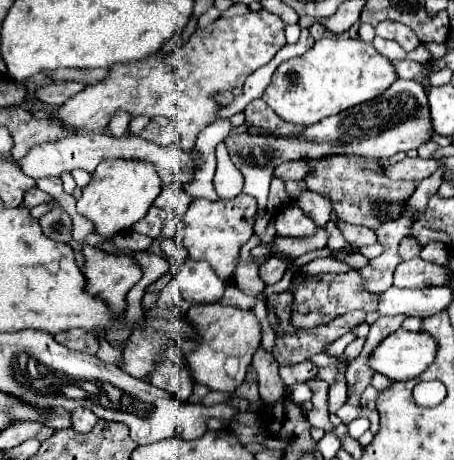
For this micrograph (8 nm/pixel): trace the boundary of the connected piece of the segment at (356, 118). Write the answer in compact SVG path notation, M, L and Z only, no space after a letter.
M396 80L380 98L368 100L360 106L352 106L340 114L328 116L312 126L306 126L298 136L272 136L272 134L248 134L248 132L232 132L226 136L224 144L228 148L228 156L232 158L234 166L244 174L244 192L250 196L256 196L258 200L259 218L255 223L254 232L261 240L261 245L252 249L253 257L267 257L271 252L269 243L276 236L272 215L267 211L266 198L268 198L268 186L272 178L272 170L280 166L280 162L288 160L308 160L308 158L328 158L332 154L344 154L344 156L362 156L362 158L390 158L396 152L406 152L410 148L418 148L422 142L432 138L432 126L430 126L430 110L428 110L428 98L426 88L418 80Z

